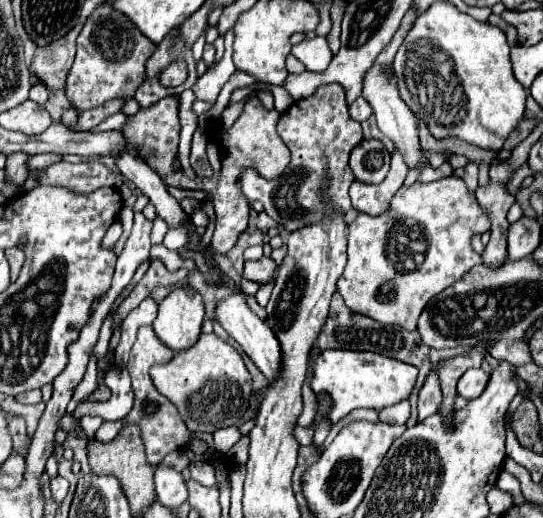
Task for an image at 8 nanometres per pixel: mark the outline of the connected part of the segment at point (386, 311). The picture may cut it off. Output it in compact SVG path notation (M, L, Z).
M450 175L432 183L416 181L410 187L400 187L382 215L370 217L358 213L348 225L348 263L338 279L338 293L352 311L384 325L398 325L406 331L414 331L428 301L460 281L474 265L482 263L482 257L470 245L472 235L482 233L488 233L488 215L462 179Z

